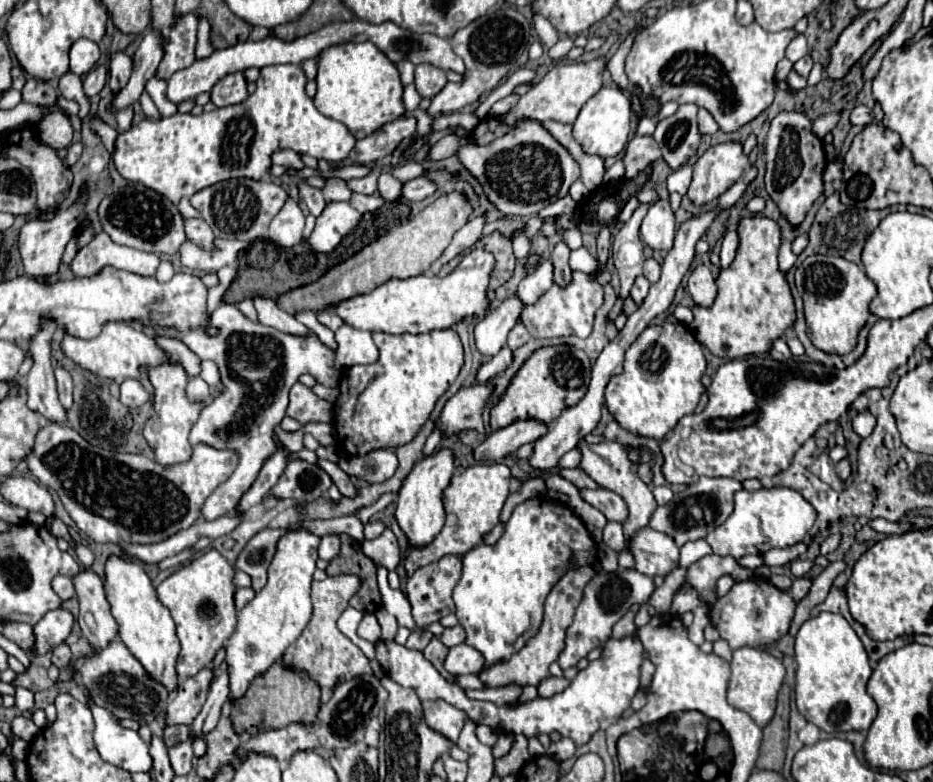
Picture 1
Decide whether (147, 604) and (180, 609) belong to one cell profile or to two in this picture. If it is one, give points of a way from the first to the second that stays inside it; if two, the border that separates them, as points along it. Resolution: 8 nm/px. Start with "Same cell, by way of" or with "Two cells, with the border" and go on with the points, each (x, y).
Two cells, with the border (156, 584), (157, 598), (163, 606), (169, 609), (176, 624), (176, 633), (181, 645), (176, 671), (181, 682)

